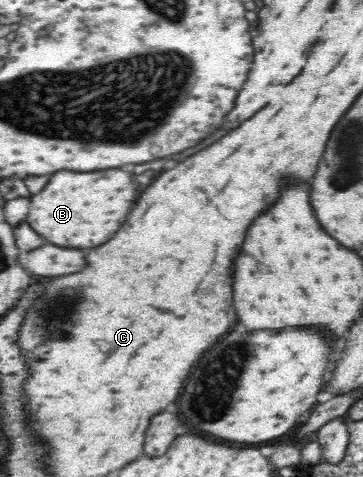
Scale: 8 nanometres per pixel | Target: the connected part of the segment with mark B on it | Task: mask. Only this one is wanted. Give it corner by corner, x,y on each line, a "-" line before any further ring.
58,171
50,177
48,185
40,193
32,194
32,205
26,217
34,230
62,247
98,247
114,237
120,225
126,221
132,205
136,203
138,183
134,173
118,171
106,177
104,173
74,173

